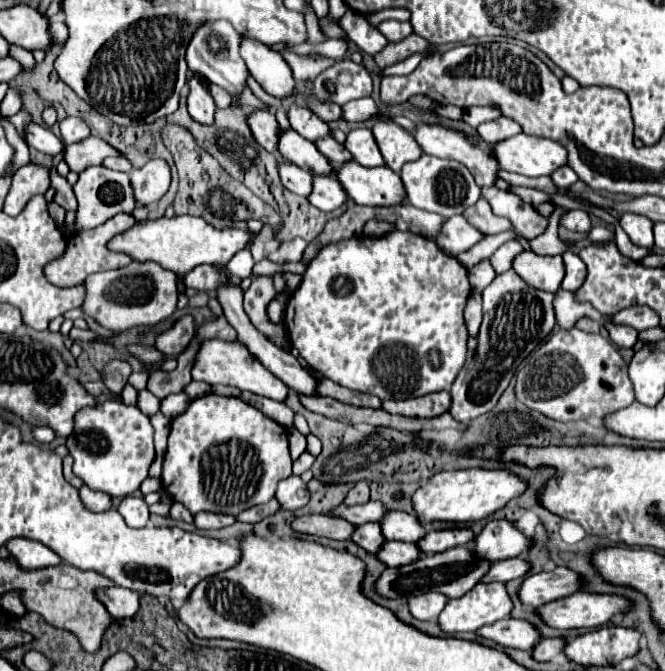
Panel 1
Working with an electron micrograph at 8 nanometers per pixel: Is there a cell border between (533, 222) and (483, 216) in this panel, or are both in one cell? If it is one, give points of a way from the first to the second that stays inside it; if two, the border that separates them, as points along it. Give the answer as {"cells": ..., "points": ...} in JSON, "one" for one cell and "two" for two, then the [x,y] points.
{"cells":"two","points":[[481,197],[484,197],[489,202],[495,215],[504,217],[511,222],[512,230]]}

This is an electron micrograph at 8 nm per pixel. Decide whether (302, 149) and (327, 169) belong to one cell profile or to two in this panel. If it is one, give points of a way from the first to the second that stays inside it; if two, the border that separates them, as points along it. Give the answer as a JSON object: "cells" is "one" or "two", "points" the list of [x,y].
{"cells":"one","points":[[315,161]]}

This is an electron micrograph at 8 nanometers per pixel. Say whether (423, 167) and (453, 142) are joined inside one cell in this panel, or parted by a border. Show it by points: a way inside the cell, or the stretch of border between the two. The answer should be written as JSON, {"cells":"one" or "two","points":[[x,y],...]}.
{"cells":"two","points":[[424,152],[441,159],[455,160],[462,163],[473,174],[474,180],[480,188]]}

